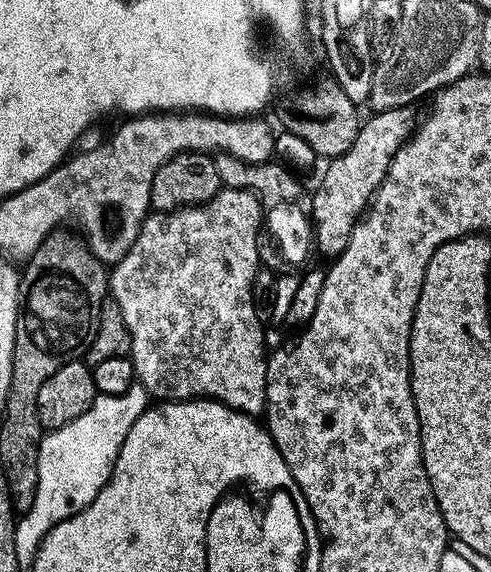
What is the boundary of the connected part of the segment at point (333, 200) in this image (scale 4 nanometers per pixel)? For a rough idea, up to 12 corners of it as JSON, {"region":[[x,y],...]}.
{"region":[[415,110],[361,122],[312,193],[316,249],[344,251]]}

